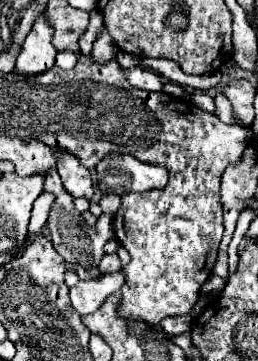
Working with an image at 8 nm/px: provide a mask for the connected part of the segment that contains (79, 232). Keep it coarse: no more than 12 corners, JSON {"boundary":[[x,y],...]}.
{"boundary":[[57,197],[47,221],[59,255],[79,279],[101,277],[111,215],[87,225],[73,197]]}

